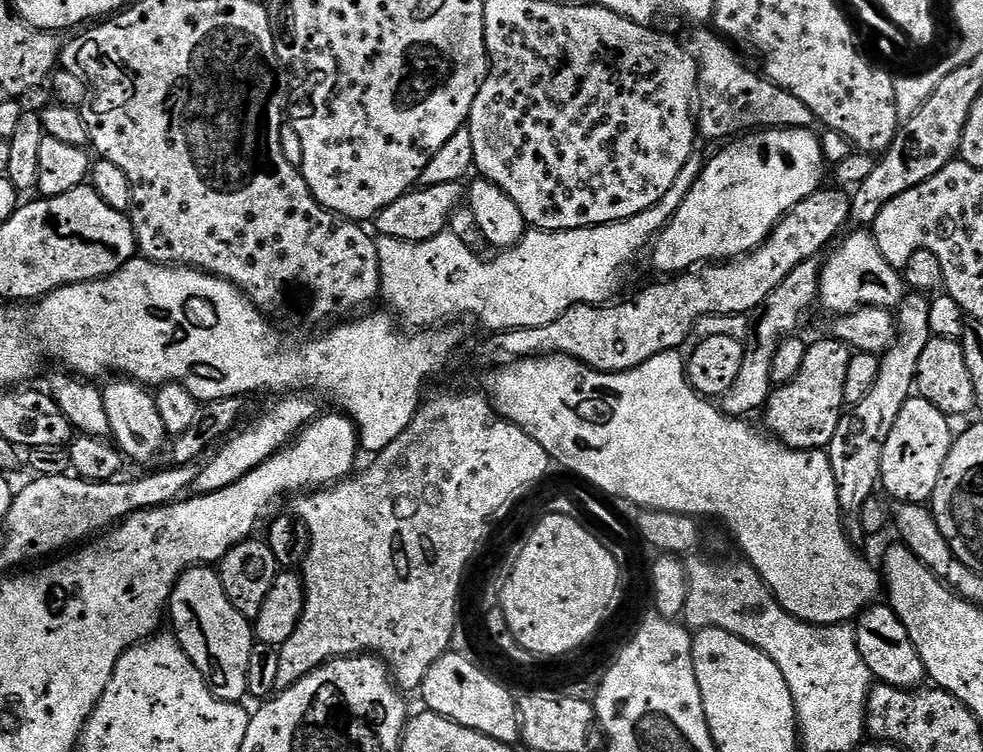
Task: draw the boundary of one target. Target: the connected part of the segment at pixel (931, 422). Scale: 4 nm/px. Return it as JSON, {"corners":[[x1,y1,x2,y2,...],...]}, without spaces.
{"corners":[[913,395,898,410,898,418,894,422,894,430,890,430,890,438,886,438,886,446,882,446,880,459,879,483,893,496,893,501,902,504,928,504,940,481,942,466,946,462,946,454,950,454,954,431,949,417,935,408,929,400]]}

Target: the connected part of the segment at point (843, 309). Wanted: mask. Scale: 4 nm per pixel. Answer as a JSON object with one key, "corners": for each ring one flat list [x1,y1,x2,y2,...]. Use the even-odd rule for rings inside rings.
{"corners":[[852,230,848,237,823,261,820,269,819,303,824,303,828,312,847,314,859,308,899,309,900,301,906,295,903,275,878,250,876,237,868,230]]}

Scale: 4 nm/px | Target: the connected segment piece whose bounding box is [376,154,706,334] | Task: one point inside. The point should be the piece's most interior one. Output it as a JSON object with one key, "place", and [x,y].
{"place":[428,283]}

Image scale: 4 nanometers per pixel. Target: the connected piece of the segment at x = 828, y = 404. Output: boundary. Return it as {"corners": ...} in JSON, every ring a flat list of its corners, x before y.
{"corners":[[838,339,812,340,797,376,773,387,762,409,763,427,787,448,823,449,834,438,834,430,838,430,840,417,846,412,846,370,850,370,853,355,853,349]]}

